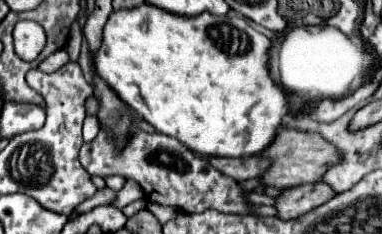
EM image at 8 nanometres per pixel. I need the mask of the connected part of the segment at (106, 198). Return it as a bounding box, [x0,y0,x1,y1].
[75,188,116,214]

